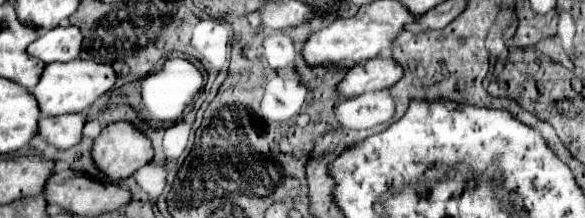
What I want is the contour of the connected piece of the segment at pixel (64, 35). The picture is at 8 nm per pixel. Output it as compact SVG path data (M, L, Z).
M60 25L50 31L42 31L40 37L30 43L28 55L44 61L44 63L54 63L54 61L70 61L76 59L82 51L82 31L74 25Z

